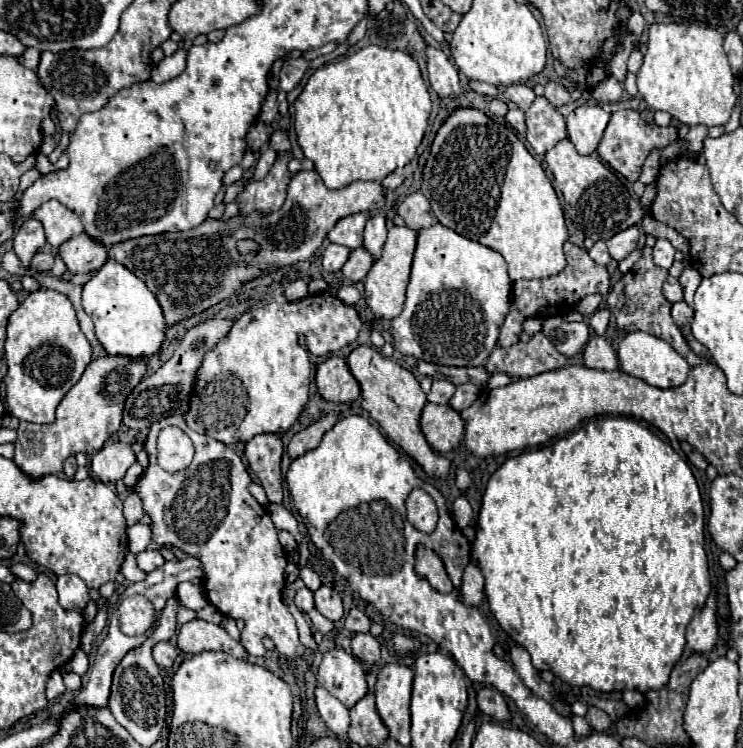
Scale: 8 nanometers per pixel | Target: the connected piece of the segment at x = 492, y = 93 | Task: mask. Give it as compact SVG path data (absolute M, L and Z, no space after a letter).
M469 80L469 85L472 90L480 95L490 98L495 98L498 95L498 88L493 85L475 80Z

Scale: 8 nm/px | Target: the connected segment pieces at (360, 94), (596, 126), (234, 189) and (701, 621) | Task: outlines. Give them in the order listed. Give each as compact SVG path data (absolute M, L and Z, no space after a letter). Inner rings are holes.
M365 46L343 60L315 70L293 106L297 142L305 158L315 164L327 188L345 188L357 180L383 180L413 160L429 122L431 98L417 62L407 52Z
M577 106L565 120L567 120L567 132L569 140L575 144L575 150L579 154L593 154L599 146L599 140L605 132L605 126L609 122L609 112L605 112L601 106Z
M240 180L227 187L223 203L227 205L236 199L250 180Z
M705 606L687 626L687 646L693 652L709 652L717 640L717 622L715 610Z

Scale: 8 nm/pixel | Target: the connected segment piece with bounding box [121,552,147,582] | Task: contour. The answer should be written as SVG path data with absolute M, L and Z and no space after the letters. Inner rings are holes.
M129 552L123 560L123 566L121 566L121 574L129 580L129 582L141 582L147 574L137 566L137 560L135 560L135 554Z

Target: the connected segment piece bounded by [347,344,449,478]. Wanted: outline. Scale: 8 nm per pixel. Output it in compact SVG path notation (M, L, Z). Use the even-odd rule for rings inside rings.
M365 344L351 350L351 354L347 356L347 366L361 386L361 398L363 398L361 406L369 412L369 416L385 430L385 434L395 444L399 444L411 458L415 458L429 476L445 478L449 472L449 460L437 456L431 450L431 446L427 444L427 440L419 428L421 410L427 404L427 398L425 398L425 392L421 390L417 378L409 370L405 370L397 362L393 362L391 358L385 358L375 348L365 346Z

